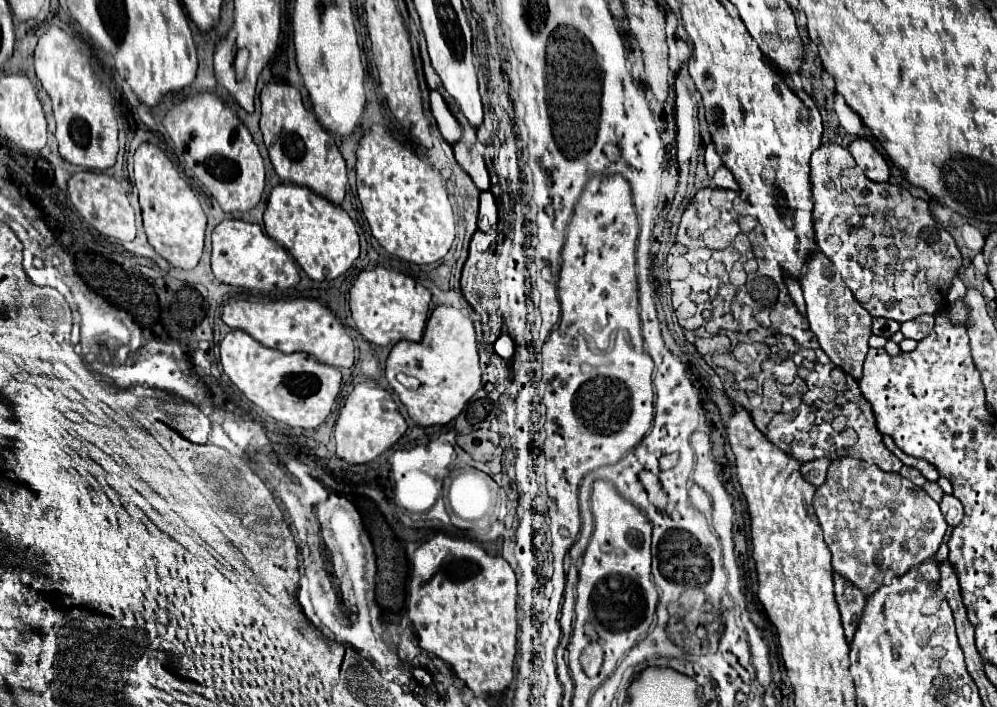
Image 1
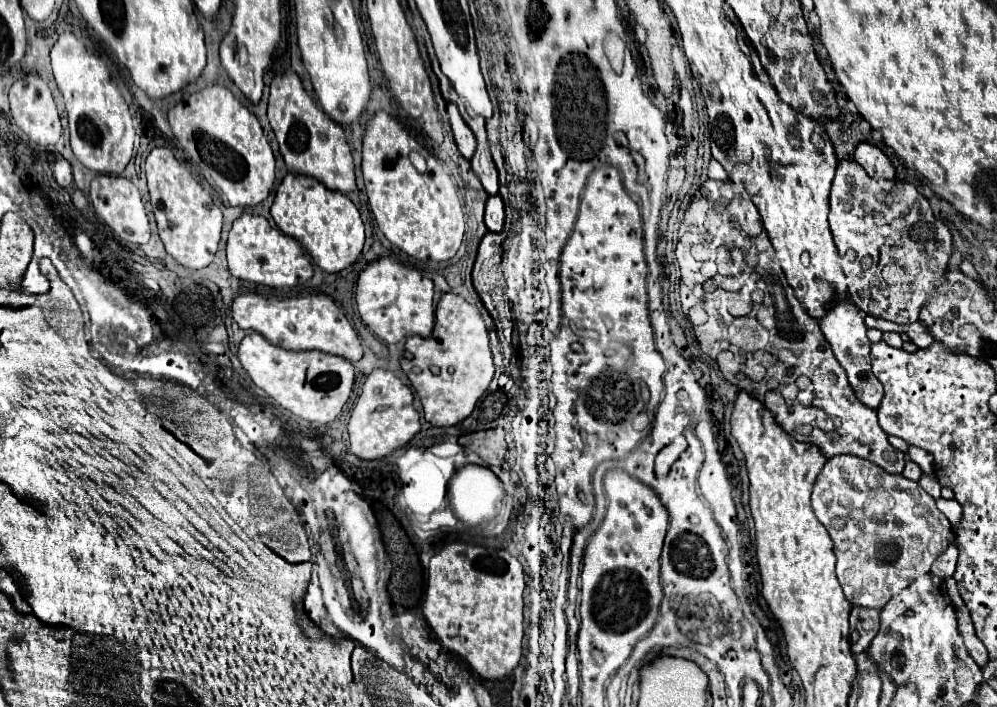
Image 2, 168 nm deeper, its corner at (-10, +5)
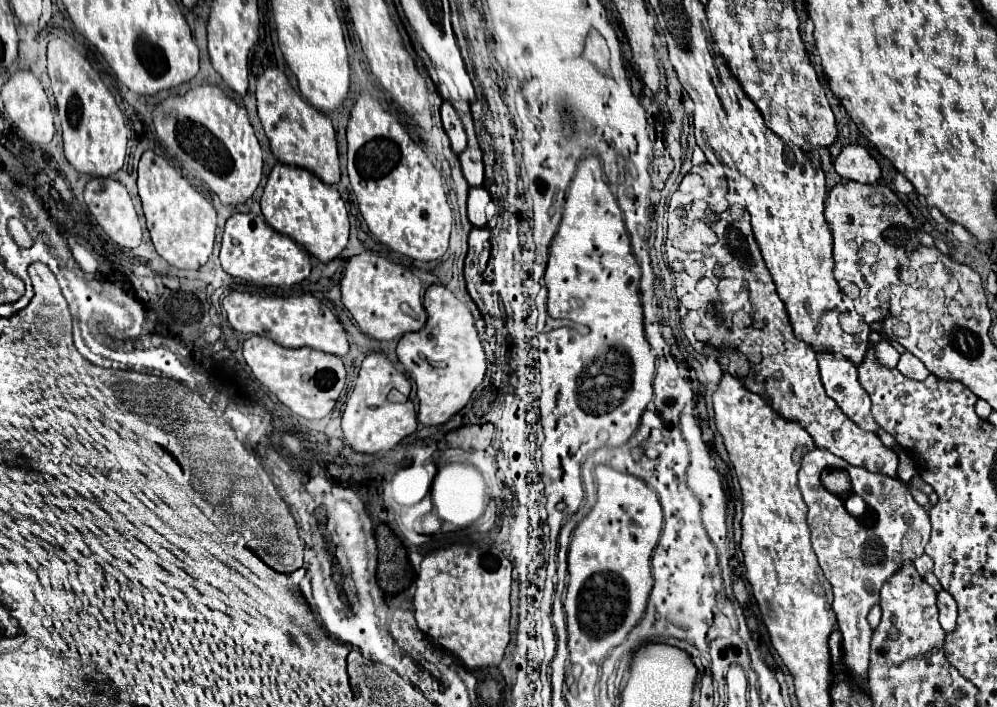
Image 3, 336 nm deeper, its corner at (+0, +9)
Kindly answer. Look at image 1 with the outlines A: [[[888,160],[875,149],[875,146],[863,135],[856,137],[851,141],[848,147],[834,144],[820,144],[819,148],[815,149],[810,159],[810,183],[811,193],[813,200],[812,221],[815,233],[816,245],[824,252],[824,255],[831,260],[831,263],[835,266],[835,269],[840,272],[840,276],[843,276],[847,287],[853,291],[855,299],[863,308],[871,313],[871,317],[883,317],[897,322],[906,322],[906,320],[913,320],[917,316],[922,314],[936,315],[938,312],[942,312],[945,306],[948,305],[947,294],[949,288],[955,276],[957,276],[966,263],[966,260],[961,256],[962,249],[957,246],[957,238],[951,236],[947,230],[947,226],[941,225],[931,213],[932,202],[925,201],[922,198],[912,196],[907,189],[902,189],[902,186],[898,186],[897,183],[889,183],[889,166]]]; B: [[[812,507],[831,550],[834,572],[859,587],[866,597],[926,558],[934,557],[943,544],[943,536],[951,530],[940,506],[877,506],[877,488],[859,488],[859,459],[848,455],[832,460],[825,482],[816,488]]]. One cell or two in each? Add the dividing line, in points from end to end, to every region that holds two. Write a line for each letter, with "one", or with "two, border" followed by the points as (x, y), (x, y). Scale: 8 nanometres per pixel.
A: two, border (848, 147), (848, 151), (854, 161), (869, 179), (888, 181)
B: one

